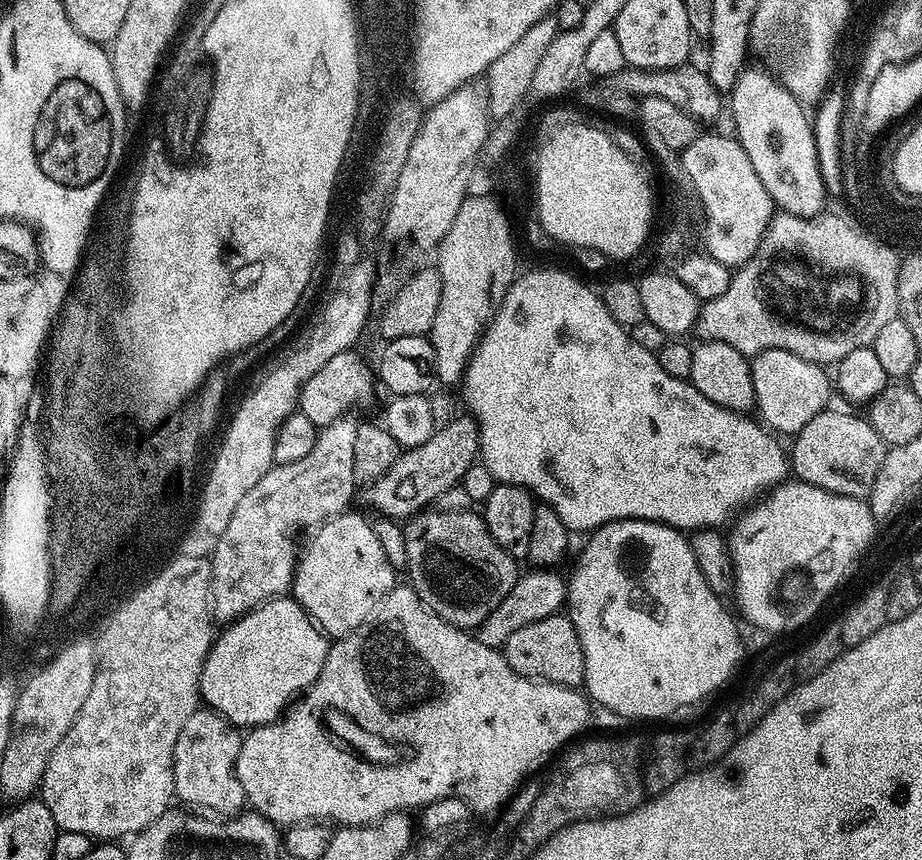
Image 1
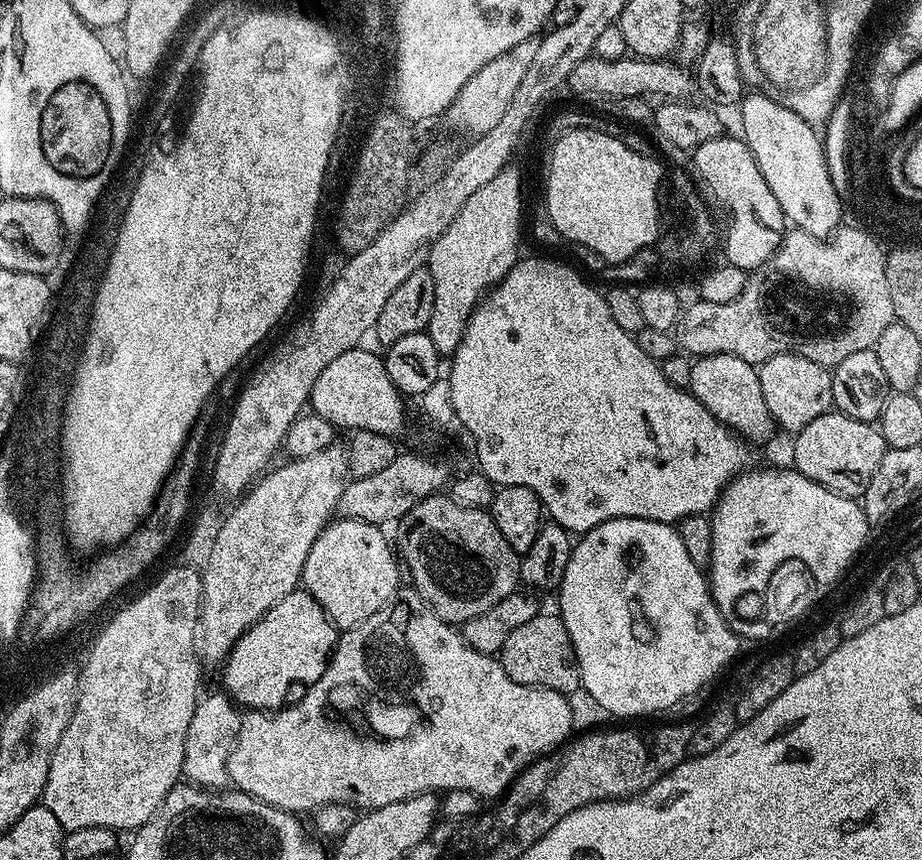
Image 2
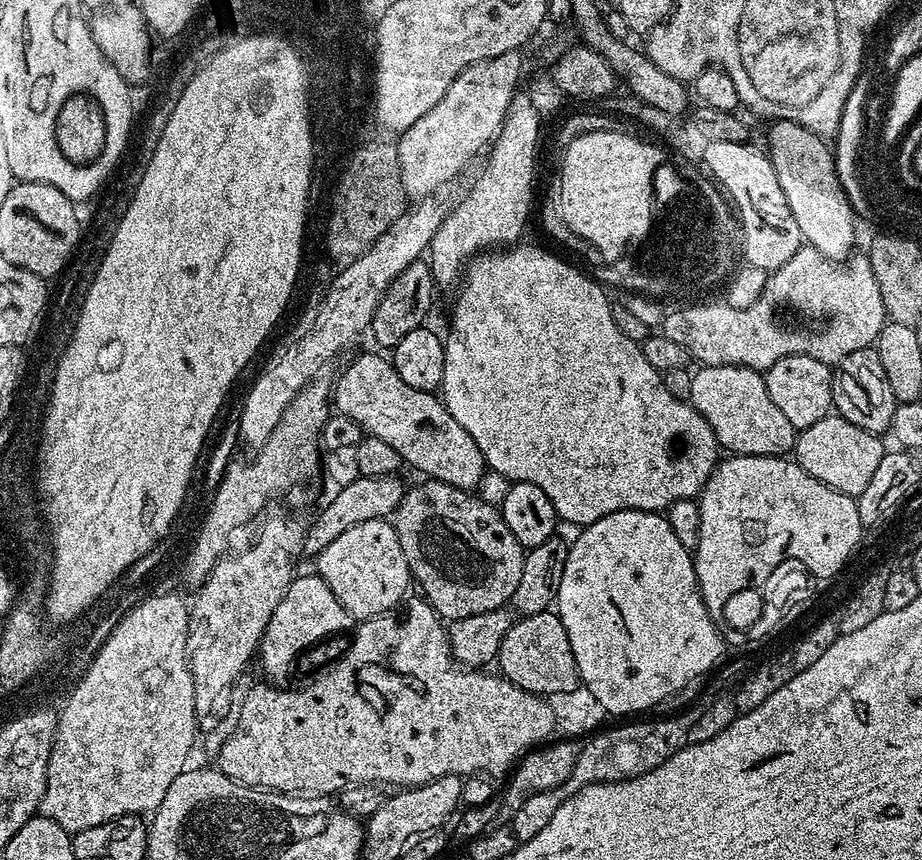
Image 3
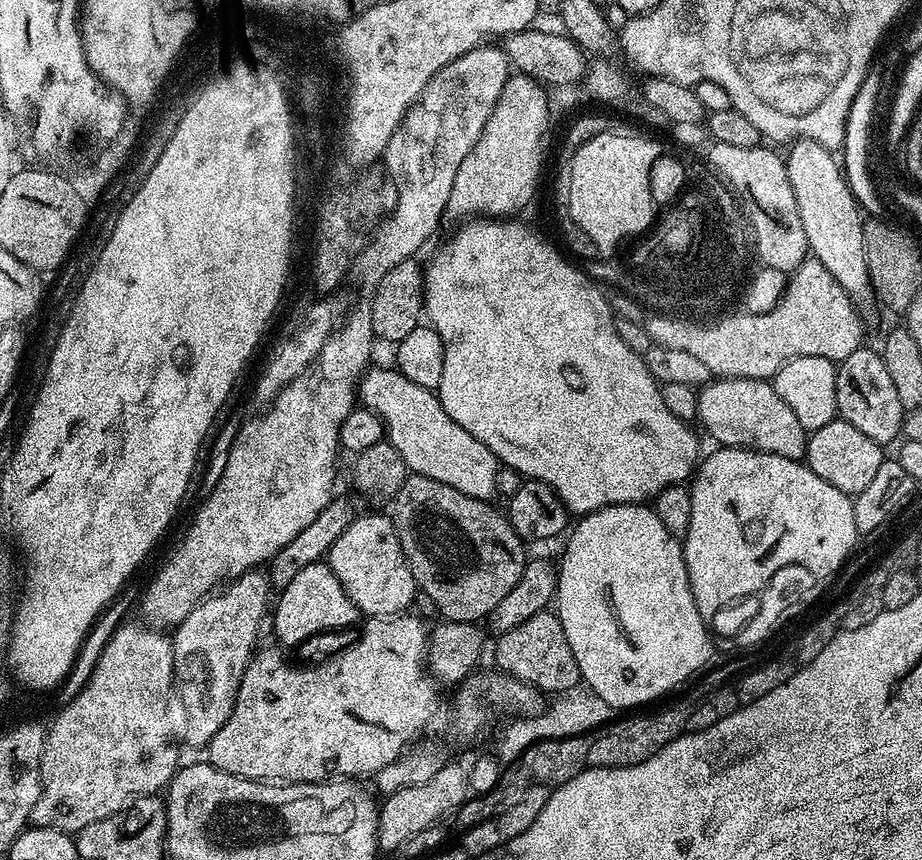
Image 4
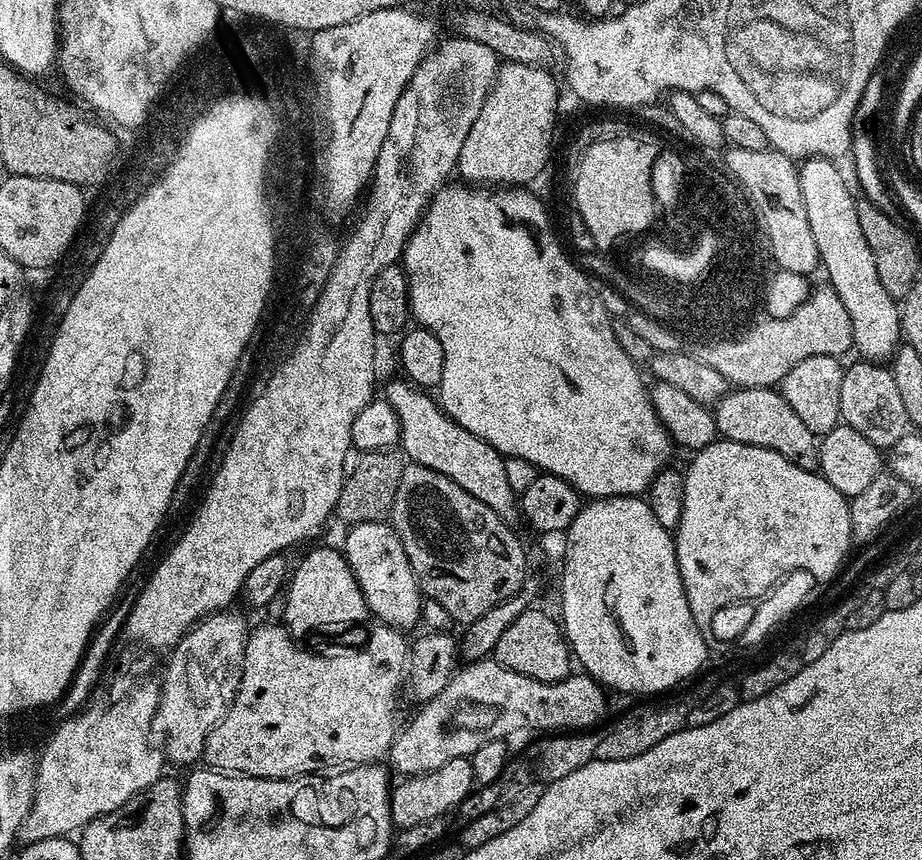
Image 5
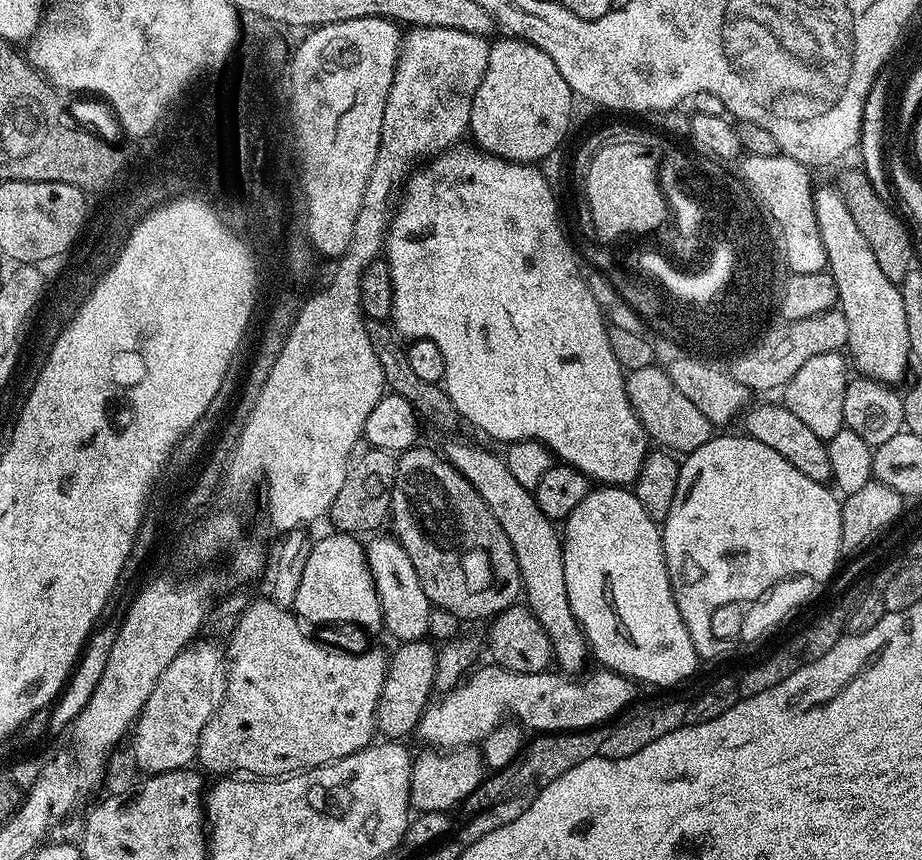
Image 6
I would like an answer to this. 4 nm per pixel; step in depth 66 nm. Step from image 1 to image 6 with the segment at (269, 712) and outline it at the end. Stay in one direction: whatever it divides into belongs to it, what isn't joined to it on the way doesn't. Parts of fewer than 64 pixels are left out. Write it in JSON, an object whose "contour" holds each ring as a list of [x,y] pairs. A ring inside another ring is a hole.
{"contour":[[[331,534],[316,540],[310,550],[292,608],[301,621],[312,624],[357,624],[380,628],[384,623],[376,583],[367,562],[366,550],[352,534]]]}

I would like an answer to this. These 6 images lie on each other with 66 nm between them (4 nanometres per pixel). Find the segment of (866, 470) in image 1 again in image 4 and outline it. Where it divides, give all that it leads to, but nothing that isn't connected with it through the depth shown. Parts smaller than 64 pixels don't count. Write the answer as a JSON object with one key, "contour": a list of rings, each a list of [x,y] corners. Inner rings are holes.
{"contour":[[[839,418],[826,422],[826,426],[811,433],[808,438],[808,468],[814,470],[814,474],[818,474],[822,482],[830,482],[830,486],[853,498],[862,490],[866,490],[866,486],[870,486],[874,474],[878,474],[878,466],[882,466],[884,459],[886,452],[881,444],[874,442],[874,438],[866,438],[862,430]]]}

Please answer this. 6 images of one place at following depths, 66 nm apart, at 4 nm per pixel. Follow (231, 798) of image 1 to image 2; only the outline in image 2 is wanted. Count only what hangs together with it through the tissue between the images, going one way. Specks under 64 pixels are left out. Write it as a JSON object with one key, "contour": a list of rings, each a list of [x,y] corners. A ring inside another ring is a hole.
{"contour":[[[220,692],[197,699],[194,718],[190,718],[190,730],[186,734],[183,775],[197,786],[220,786],[228,780],[228,759],[240,733],[241,709],[231,696]]]}

